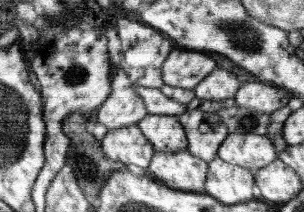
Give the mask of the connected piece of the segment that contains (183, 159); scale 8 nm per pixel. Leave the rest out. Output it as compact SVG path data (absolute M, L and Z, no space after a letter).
M187 149L175 153L154 152L148 171L171 189L204 191L208 162L191 155Z

